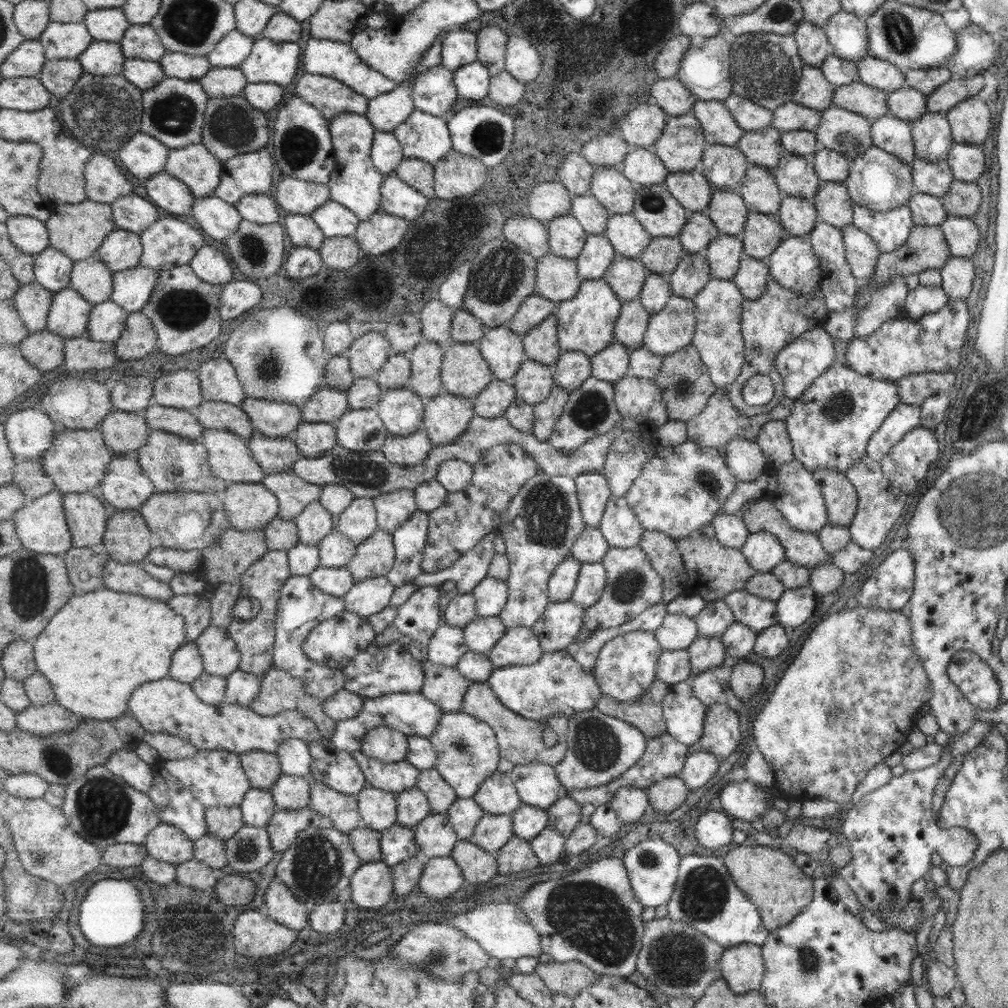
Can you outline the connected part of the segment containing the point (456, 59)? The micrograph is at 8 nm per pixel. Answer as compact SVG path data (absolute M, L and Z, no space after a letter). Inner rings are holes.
M461 28L445 33L443 39L442 64L449 70L457 70L461 66L478 60L478 35Z

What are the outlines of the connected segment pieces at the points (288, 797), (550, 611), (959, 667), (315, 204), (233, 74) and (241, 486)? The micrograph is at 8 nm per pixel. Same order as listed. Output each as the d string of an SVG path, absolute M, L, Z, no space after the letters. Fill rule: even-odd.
M283 773L270 791L280 809L297 810L309 806L312 784L308 777Z
M552 600L543 616L534 624L534 633L542 640L544 652L566 650L582 633L586 607L571 600Z
M959 651L951 655L946 675L963 698L974 707L996 709L1003 703L993 671L971 651Z
M278 173L275 196L285 213L311 215L331 200L331 186Z
M212 67L199 82L213 98L243 96L249 83L246 74L239 67Z
M262 482L230 483L222 497L232 528L236 530L264 530L280 512L278 496Z

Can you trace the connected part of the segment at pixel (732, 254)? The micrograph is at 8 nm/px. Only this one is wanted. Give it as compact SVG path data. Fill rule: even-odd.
M719 235L703 251L709 263L710 276L731 281L738 270L741 242L737 236Z

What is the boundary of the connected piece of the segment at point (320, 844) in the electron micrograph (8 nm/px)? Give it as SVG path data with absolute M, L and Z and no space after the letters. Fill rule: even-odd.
M311 826L303 830L297 841L284 853L277 866L277 875L312 911L323 902L337 902L337 896L350 887L351 879L363 864L355 853L350 834L333 827L325 829Z

